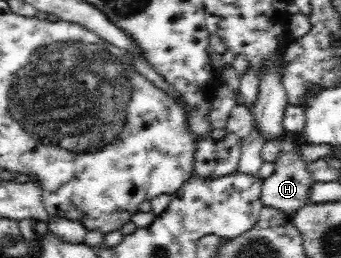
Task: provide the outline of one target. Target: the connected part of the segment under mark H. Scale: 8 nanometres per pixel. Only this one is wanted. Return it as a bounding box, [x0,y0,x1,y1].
[262,149,313,215]

